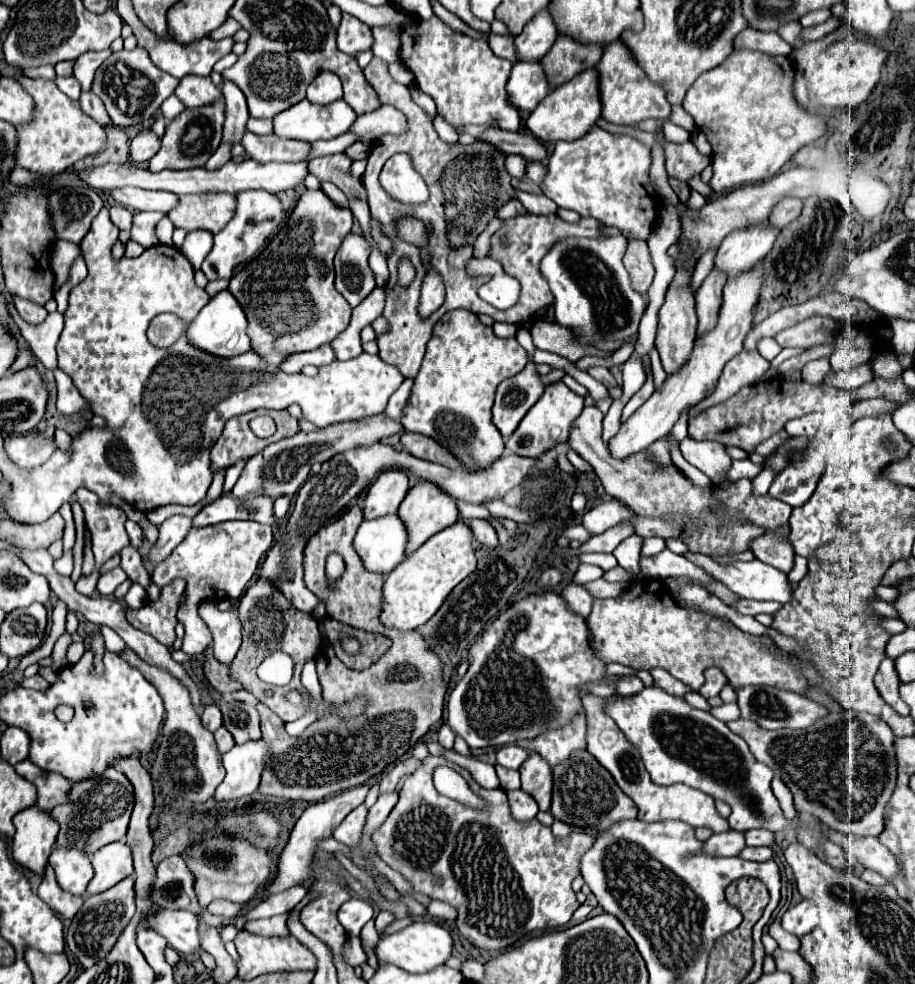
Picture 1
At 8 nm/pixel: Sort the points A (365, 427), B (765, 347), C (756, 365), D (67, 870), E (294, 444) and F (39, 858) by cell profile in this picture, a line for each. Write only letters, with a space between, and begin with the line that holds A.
A E
B
C
D
F

